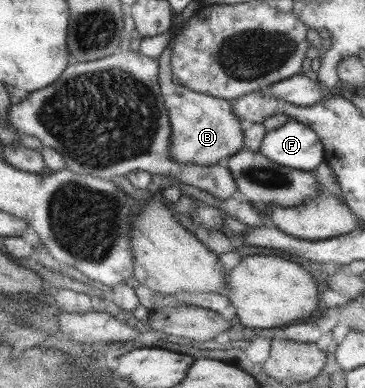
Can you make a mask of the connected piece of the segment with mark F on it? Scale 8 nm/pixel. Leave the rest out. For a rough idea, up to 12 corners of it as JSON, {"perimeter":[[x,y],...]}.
{"perimeter":[[287,121],[266,131],[258,151],[310,172],[324,161],[319,137]]}

